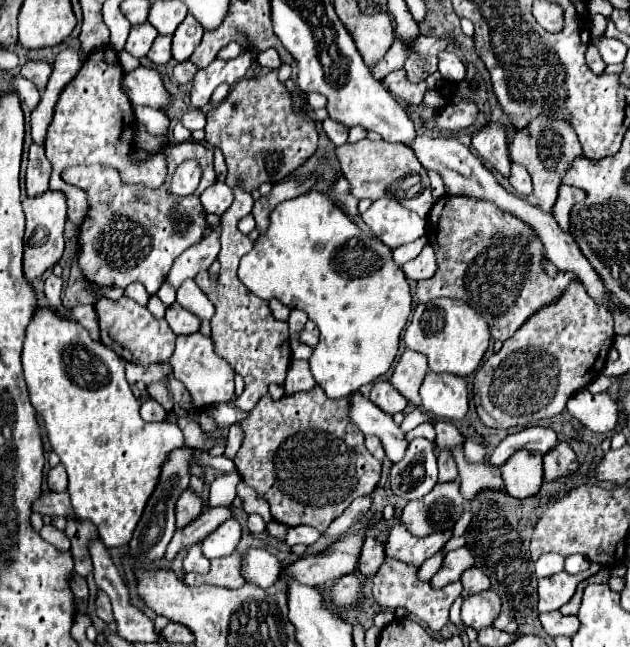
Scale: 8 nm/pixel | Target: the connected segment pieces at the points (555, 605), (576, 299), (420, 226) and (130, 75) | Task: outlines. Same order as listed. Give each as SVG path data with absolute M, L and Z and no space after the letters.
M593 564L587 572L571 576L567 572L559 572L547 578L539 578L539 612L553 612L559 610L575 592L577 584L587 576L595 574L601 566Z
M571 280L561 298L537 310L475 374L473 396L481 422L489 428L515 428L561 414L567 400L601 374L613 342L611 312L597 306L579 280Z
M391 198L375 200L369 210L361 214L361 218L389 248L413 242L425 234L425 220Z
M139 66L131 72L125 72L123 86L131 104L135 106L141 104L161 112L167 112L171 106L171 94L167 92L161 74L155 68Z

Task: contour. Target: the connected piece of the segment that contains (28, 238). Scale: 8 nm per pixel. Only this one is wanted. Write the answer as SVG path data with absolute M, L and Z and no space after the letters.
M47 190L43 196L37 198L25 196L23 198L23 212L27 218L25 226L25 254L23 254L23 272L27 280L41 276L49 270L55 262L59 262L63 254L63 226L67 220L67 198L55 190Z

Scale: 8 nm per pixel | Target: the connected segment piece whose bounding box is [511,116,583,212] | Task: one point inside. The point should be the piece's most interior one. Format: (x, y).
(546, 147)

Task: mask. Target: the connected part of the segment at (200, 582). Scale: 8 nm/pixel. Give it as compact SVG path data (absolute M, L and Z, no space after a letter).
M235 552L225 558L211 560L211 570L207 574L185 574L185 584L189 586L221 586L221 588L241 588L245 578L241 574L241 554Z

